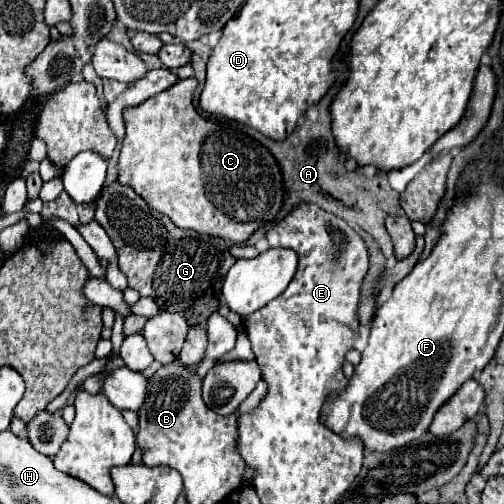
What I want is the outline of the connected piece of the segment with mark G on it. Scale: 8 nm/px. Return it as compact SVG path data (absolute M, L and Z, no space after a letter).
M112 182L96 204L94 220L110 236L118 254L118 268L126 274L128 286L138 290L140 296L150 296L160 310L184 312L236 262L222 238L176 228L168 216L154 212L128 186Z

